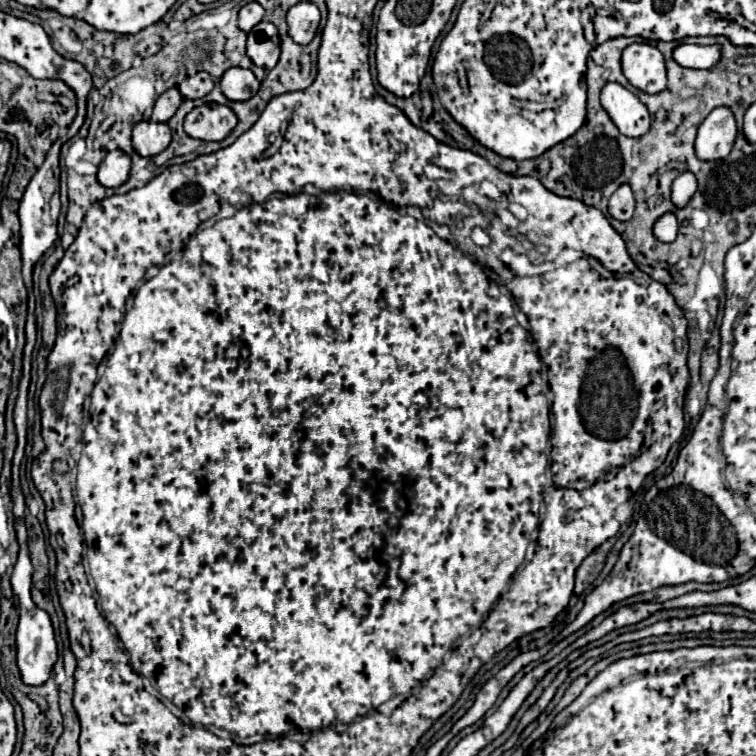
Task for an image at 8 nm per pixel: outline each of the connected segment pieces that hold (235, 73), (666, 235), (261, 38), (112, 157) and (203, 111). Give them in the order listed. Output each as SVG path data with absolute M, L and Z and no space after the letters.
M232 67L222 75L220 87L230 101L248 101L260 89L260 81L250 69Z
M666 213L662 215L656 225L654 225L654 235L664 241L664 243L670 243L676 239L676 233L678 233L678 221L674 217L674 213Z
M260 21L248 33L248 57L254 65L270 71L276 67L280 57L280 37L270 21Z
M120 149L110 151L106 155L106 159L98 167L98 181L104 187L120 187L120 185L124 185L128 175L130 175L130 157Z
M206 103L194 107L184 119L184 131L200 141L222 141L236 127L236 115L230 107Z

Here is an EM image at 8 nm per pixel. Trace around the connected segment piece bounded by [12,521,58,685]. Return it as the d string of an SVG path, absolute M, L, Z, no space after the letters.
M16 521L14 527L18 545L20 545L20 553L18 553L16 565L14 565L14 573L12 573L12 589L14 589L14 595L18 597L19 601L19 621L16 629L16 651L18 651L16 663L18 663L22 681L26 685L42 685L48 679L48 675L52 671L52 665L58 659L58 647L56 647L54 629L52 629L48 613L44 609L36 607L36 603L30 597L30 585L32 585L32 571L34 569L32 569L32 561L30 561L28 551L26 525L23 521Z

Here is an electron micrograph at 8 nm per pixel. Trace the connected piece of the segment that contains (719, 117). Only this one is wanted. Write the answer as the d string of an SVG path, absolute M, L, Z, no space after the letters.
M728 107L714 109L698 127L696 155L702 161L724 159L736 139L736 121Z

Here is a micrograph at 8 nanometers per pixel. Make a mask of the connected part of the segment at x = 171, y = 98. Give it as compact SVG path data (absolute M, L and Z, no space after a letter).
M176 87L164 91L156 99L154 113L152 113L152 121L168 121L178 111L178 107L182 105L182 101L184 101L184 97L180 95L180 91Z

